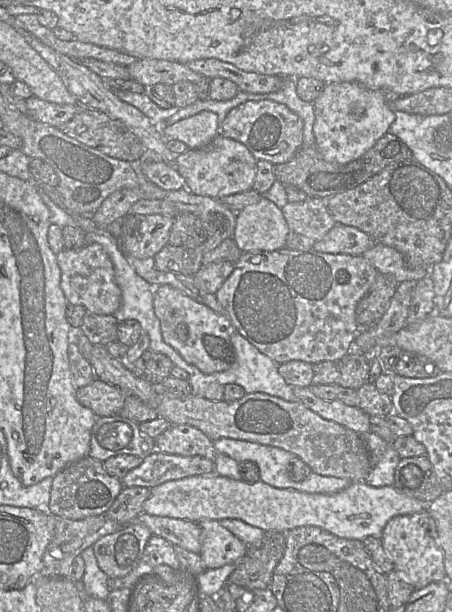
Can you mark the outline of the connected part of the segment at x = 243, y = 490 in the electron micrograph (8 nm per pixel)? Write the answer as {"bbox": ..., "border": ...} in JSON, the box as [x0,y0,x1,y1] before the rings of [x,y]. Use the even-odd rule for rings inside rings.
{"bbox":[143,474,430,541],"border":[[[207,474],[170,480],[152,488],[149,498],[143,504],[143,511],[150,515],[195,523],[204,519],[238,519],[264,531],[290,531],[298,527],[314,526],[341,538],[362,541],[368,536],[380,539],[390,519],[427,510],[430,503],[408,497],[393,486],[373,487],[366,482],[354,482],[334,494],[321,494],[276,488],[262,481],[248,483]]]}

